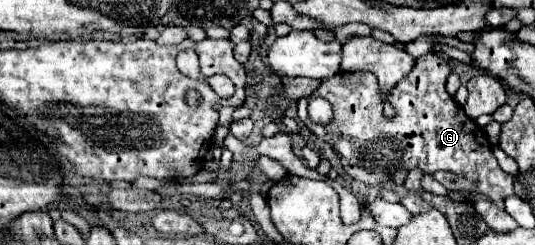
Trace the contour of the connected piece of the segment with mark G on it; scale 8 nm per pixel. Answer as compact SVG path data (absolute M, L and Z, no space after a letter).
M435 53L419 57L411 75L401 79L401 83L389 91L387 101L393 105L397 115L393 119L385 119L381 109L385 97L379 91L375 75L369 71L343 71L321 81L321 87L313 93L313 97L325 97L331 103L333 119L327 125L313 123L307 113L309 97L299 99L299 119L311 129L313 135L329 145L343 141L349 143L349 149L355 147L357 159L365 159L367 151L369 167L355 165L355 179L365 185L385 187L391 183L391 175L397 169L421 169L423 175L449 171L477 183L475 193L487 195L487 199L491 199L499 209L505 209L503 199L513 195L515 179L499 167L485 131L481 131L479 125L467 117L463 107L457 105L445 91L449 73L451 69L447 61Z

